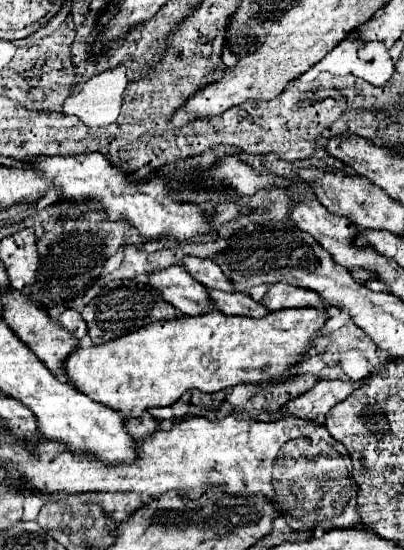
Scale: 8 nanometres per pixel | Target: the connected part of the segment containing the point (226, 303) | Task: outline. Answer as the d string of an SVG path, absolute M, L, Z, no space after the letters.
M209 290L209 298L213 298L213 304L219 312L227 316L251 316L251 318L263 318L267 314L267 308L261 302L251 300L247 294L241 292L221 292L221 290Z

